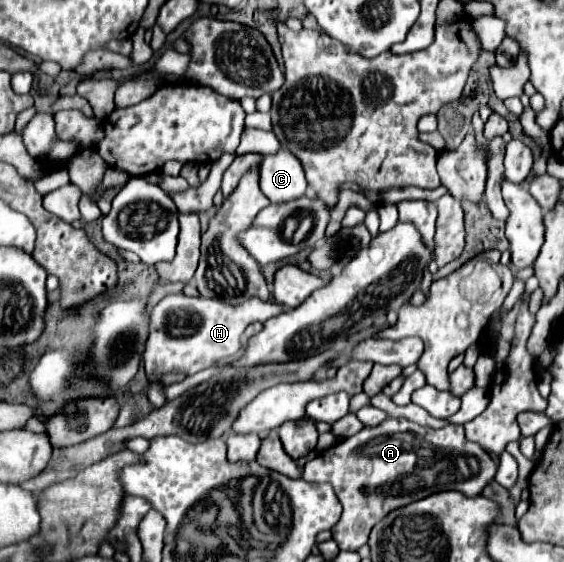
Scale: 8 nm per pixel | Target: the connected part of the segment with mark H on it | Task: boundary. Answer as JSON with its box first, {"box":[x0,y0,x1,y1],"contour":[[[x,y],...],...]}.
{"box":[143,293,283,381],"contour":[[[183,293],[167,295],[151,311],[149,339],[143,353],[145,373],[149,381],[183,381],[185,377],[215,365],[225,355],[237,353],[241,349],[241,335],[247,325],[255,321],[263,323],[281,311],[283,309],[279,305],[259,301],[257,297],[251,297],[249,301],[233,307],[221,301],[209,301],[205,297],[187,297]]]}

